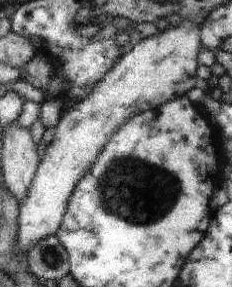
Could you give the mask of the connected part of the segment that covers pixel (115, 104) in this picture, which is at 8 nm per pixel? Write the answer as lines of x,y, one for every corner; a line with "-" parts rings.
184,20
178,27
170,25
168,29
144,38
109,69
82,101
64,109
41,167
36,170
27,196
19,204
17,244
24,255
39,241
60,231
73,192
93,168
114,133
132,116
185,96
198,85
196,55
202,47
200,36
192,33
192,22

